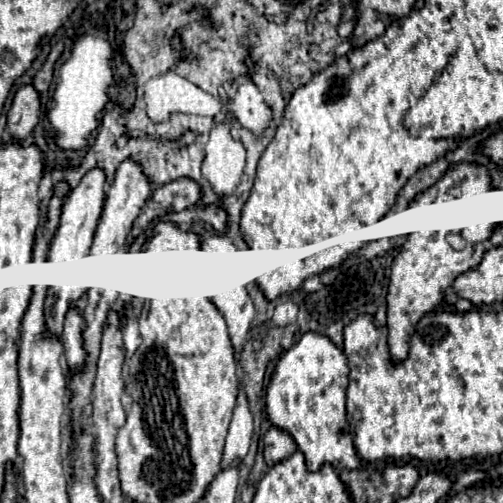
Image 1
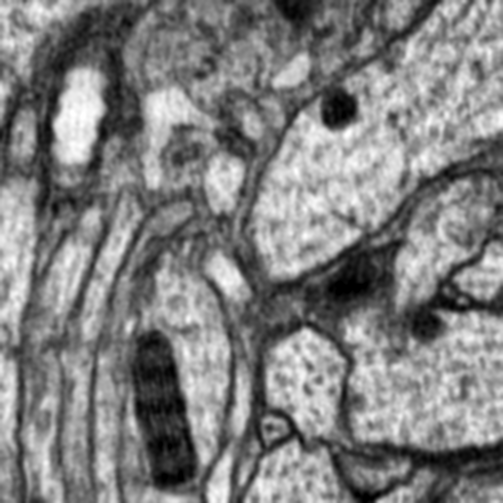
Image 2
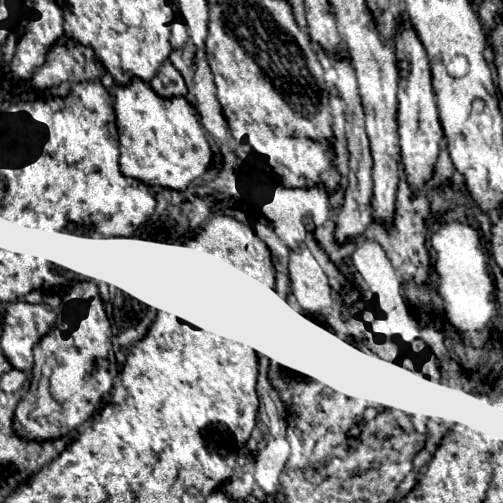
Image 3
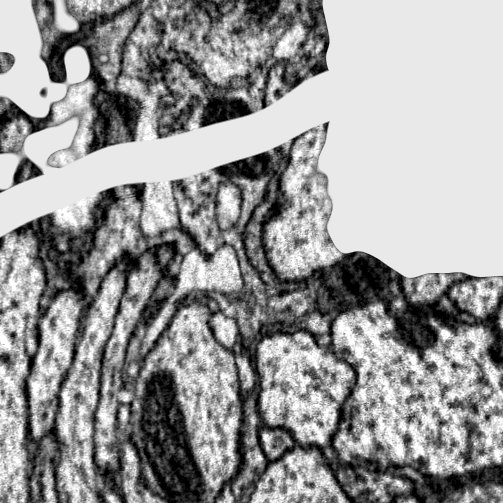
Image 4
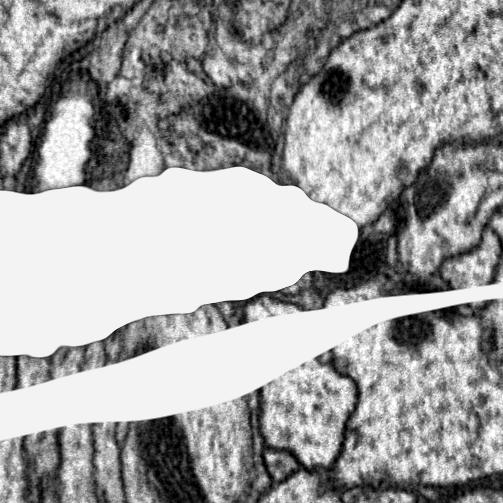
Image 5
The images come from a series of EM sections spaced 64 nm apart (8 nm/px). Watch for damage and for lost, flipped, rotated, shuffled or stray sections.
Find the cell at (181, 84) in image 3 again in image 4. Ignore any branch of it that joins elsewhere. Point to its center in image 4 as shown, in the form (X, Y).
(276, 442)

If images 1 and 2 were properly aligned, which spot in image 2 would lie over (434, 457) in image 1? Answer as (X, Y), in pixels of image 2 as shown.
(432, 446)

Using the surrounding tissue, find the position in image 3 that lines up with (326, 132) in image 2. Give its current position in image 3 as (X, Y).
(220, 415)

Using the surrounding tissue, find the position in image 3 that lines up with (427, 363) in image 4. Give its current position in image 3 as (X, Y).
(61, 213)

